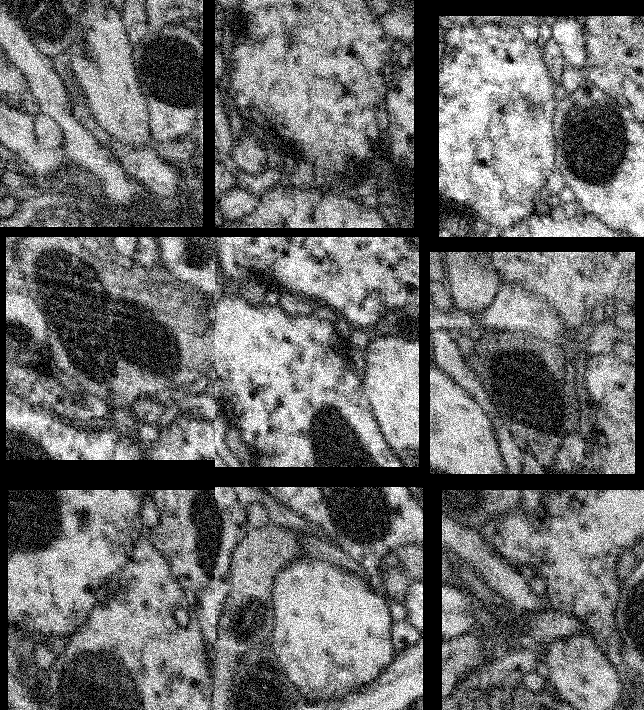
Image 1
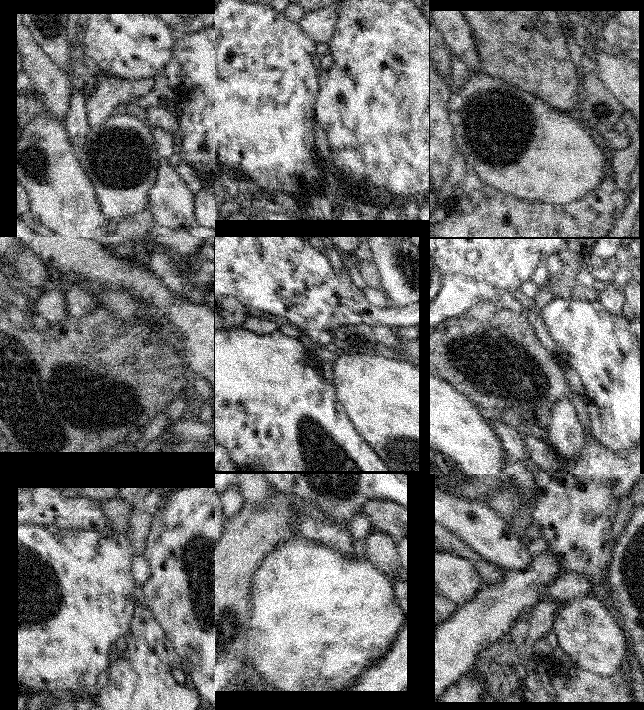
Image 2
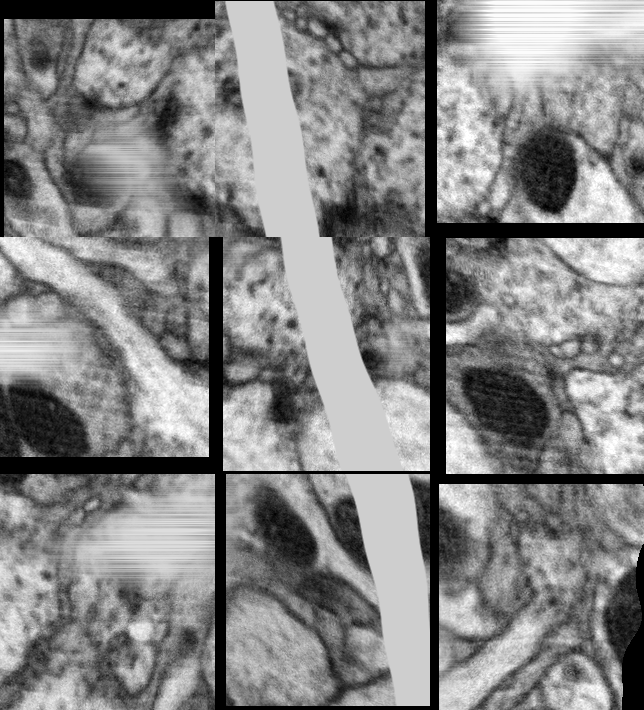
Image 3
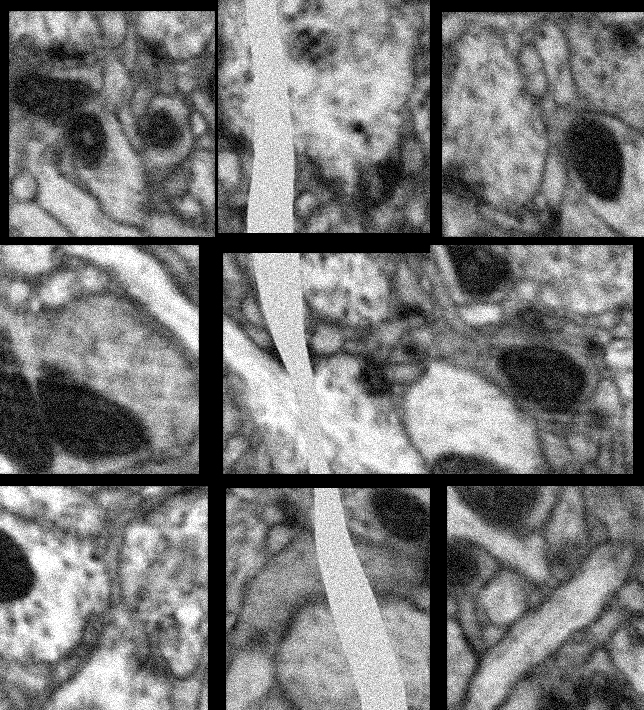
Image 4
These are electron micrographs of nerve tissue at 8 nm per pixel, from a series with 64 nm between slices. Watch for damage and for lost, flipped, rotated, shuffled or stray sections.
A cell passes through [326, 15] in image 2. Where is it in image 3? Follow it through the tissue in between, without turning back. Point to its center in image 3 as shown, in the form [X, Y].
[379, 81]

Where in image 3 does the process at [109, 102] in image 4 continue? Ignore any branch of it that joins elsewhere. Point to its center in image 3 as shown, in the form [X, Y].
[43, 128]

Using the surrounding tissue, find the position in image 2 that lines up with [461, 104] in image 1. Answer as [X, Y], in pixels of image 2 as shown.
[355, 74]

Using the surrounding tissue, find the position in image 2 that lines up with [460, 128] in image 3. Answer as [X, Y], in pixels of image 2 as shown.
[407, 70]

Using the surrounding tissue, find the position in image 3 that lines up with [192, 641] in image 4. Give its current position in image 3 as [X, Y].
[145, 655]

